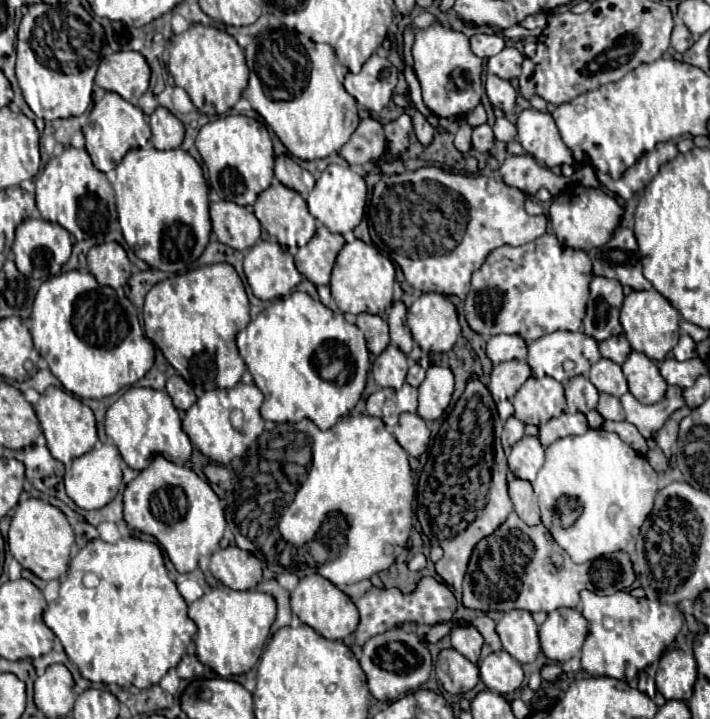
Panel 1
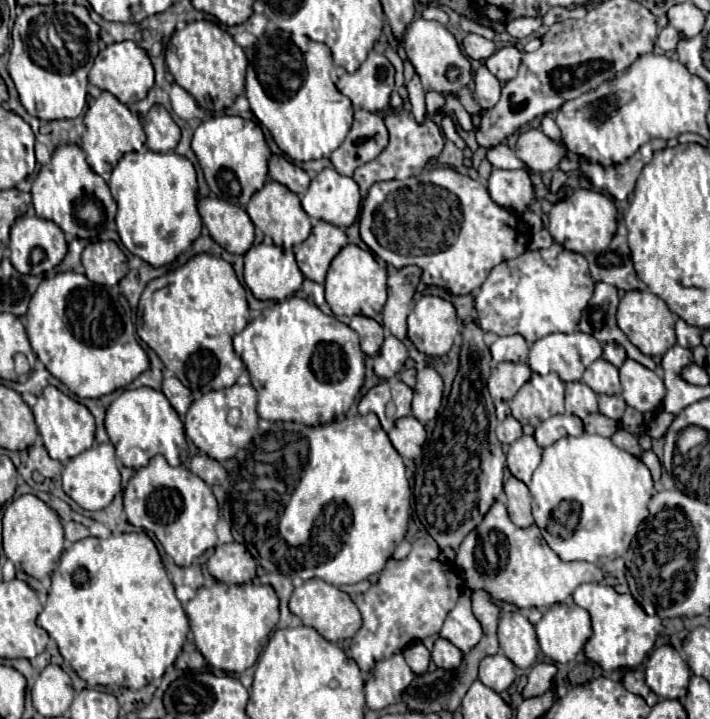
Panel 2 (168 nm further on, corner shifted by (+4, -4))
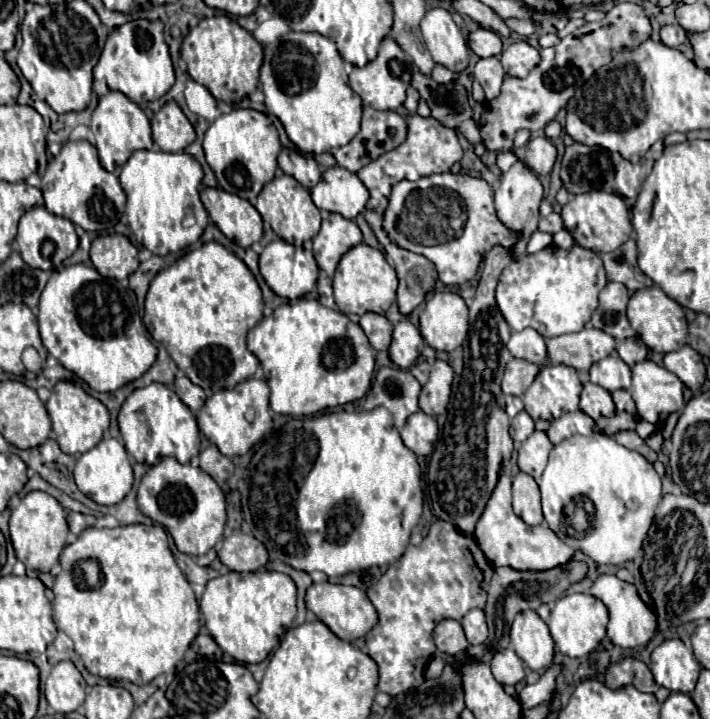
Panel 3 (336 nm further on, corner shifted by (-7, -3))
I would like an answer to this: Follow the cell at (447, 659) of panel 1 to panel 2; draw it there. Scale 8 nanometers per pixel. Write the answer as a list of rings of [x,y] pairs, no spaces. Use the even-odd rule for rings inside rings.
[[[437,639],[435,645],[433,645],[433,651],[431,651],[431,657],[433,657],[433,663],[445,671],[453,671],[453,667],[459,667],[461,665],[461,659],[463,659],[463,653],[451,645],[447,639]]]

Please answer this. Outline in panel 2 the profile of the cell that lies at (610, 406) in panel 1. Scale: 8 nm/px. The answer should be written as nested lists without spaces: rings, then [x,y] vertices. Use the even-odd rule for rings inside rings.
[[[599,395],[599,411],[613,419],[613,421],[619,421],[625,413],[625,401],[621,397],[615,397],[615,395]]]

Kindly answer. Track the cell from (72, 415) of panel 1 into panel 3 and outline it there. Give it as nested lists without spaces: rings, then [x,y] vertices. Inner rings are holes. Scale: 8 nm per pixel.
[[[58,382],[52,390],[50,400],[46,402],[46,410],[50,414],[52,430],[56,434],[60,450],[70,456],[80,456],[80,454],[92,450],[102,440],[102,436],[110,424],[110,414],[106,410],[106,406],[98,398],[84,392],[84,388],[74,382]]]

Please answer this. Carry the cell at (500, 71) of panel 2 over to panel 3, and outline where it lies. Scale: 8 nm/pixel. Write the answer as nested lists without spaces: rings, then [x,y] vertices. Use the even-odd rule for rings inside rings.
[[[520,40],[510,44],[502,54],[500,54],[504,72],[508,76],[516,76],[516,78],[524,78],[530,74],[530,70],[540,64],[540,52],[530,46],[528,42]]]

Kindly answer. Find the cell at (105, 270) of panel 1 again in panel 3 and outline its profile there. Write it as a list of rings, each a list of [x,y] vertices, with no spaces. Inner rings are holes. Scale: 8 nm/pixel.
[[[124,234],[98,236],[90,248],[94,268],[106,278],[128,278],[138,268],[138,250]]]

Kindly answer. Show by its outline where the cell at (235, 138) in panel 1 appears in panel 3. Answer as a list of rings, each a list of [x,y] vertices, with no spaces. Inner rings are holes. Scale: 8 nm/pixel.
[[[238,108],[228,114],[220,114],[204,136],[204,152],[210,168],[216,174],[220,188],[226,192],[238,194],[254,204],[258,192],[266,182],[274,178],[276,172],[276,156],[282,150],[278,132],[270,118],[252,108]]]

